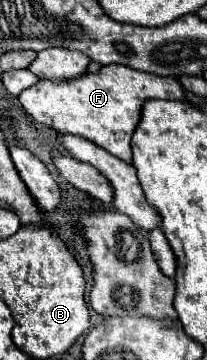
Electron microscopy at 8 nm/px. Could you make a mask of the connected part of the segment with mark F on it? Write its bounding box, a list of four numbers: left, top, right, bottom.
[18,64,186,162]

